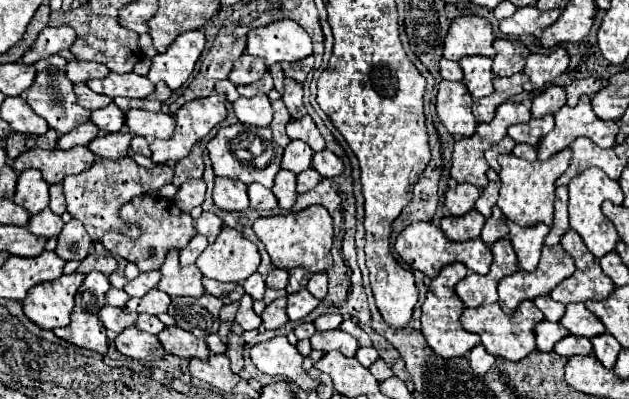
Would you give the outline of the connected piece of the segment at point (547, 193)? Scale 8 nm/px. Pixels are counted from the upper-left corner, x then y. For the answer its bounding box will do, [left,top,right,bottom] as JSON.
[497,149,571,225]

